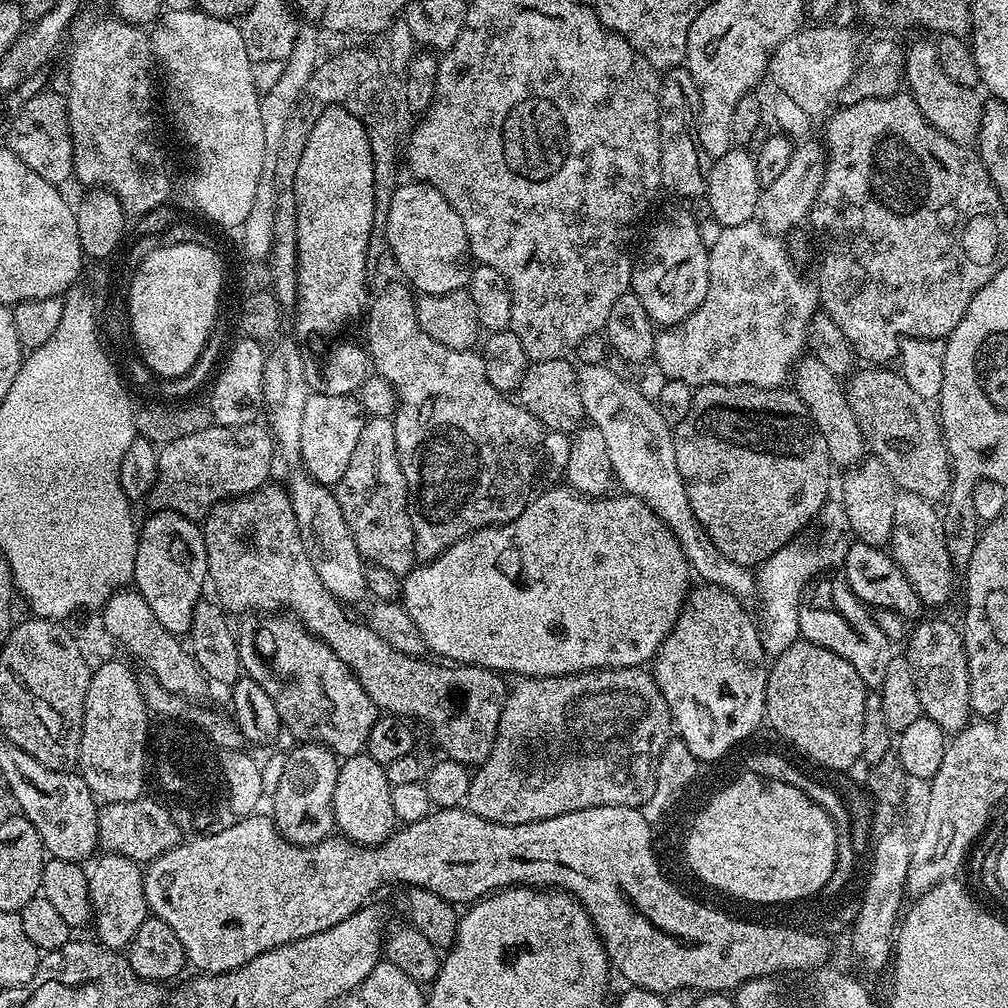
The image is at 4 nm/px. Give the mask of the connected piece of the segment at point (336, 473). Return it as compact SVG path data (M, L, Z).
M312 392L303 411L301 436L303 471L319 484L336 485L350 462L352 451L365 423L359 399L355 395L335 396L325 392Z

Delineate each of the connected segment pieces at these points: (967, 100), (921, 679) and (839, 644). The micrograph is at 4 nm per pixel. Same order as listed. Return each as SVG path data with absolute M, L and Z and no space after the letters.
M931 39L916 40L912 45L907 45L903 79L906 81L907 91L912 93L914 102L918 102L918 108L922 110L924 117L939 132L946 134L950 142L972 146L979 141L985 101L980 100L979 91L976 88L962 86L954 82L954 78L947 76L946 70L942 70L938 62L936 45Z
M924 618L915 625L908 640L906 659L914 686L918 690L920 710L929 716L945 734L955 734L965 728L970 720L970 674L964 649L964 638L959 627L944 620Z
M837 578L831 584L822 579L807 589L806 602L800 605L800 636L846 658L869 689L879 689L886 678L886 666L890 666L894 655L893 641L877 626L875 615L849 590L847 580Z

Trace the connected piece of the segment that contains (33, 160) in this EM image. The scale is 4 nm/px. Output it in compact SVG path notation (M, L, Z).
M51 90L39 92L30 102L22 106L22 110L10 122L6 137L6 147L25 164L38 178L46 178L46 182L64 186L74 173L74 148L72 135L68 129L68 105L65 97Z

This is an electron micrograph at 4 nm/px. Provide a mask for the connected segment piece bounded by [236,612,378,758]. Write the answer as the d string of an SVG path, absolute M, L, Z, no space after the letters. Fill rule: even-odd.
M275 612L269 613L264 617L261 617L261 620L256 629L254 629L253 624L248 621L251 619L244 618L244 620L239 624L236 630L237 640L239 642L239 656L240 663L243 671L250 677L254 678L262 690L265 690L266 694L269 694L271 701L274 702L275 708L278 710L279 718L281 725L288 729L290 728L291 732L296 736L295 739L298 739L302 742L319 742L325 744L331 752L336 753L337 757L347 758L350 756L357 755L367 745L368 735L370 730L374 726L374 722L378 719L378 709L376 703L369 698L366 694L366 690L362 690L362 686L356 681L356 676L351 672L345 664L342 663L339 658L334 654L334 650L330 650L330 646L323 644L321 640L316 639L310 632L306 631L303 628L303 624L295 616L285 613L285 612Z

